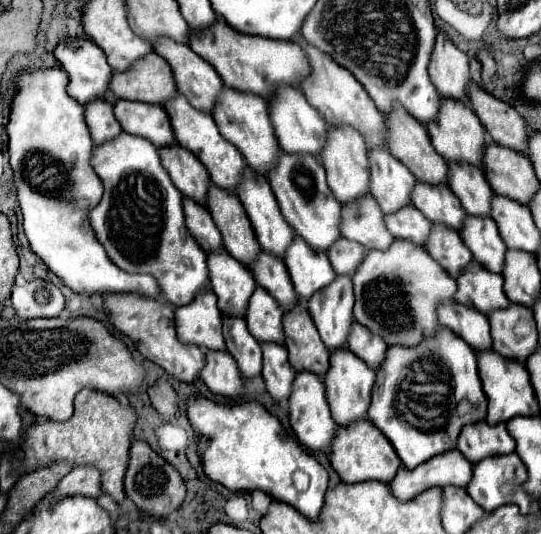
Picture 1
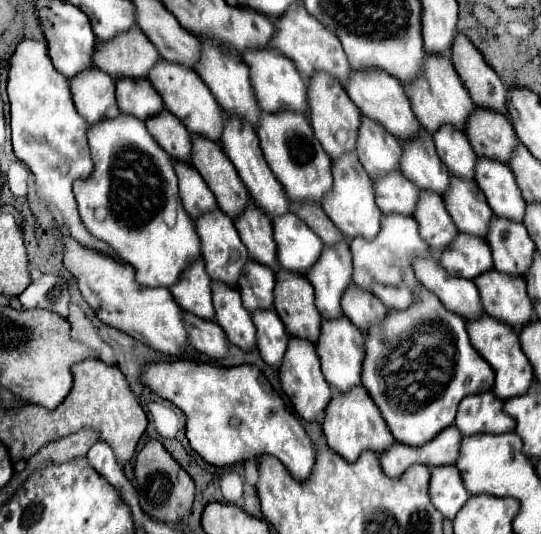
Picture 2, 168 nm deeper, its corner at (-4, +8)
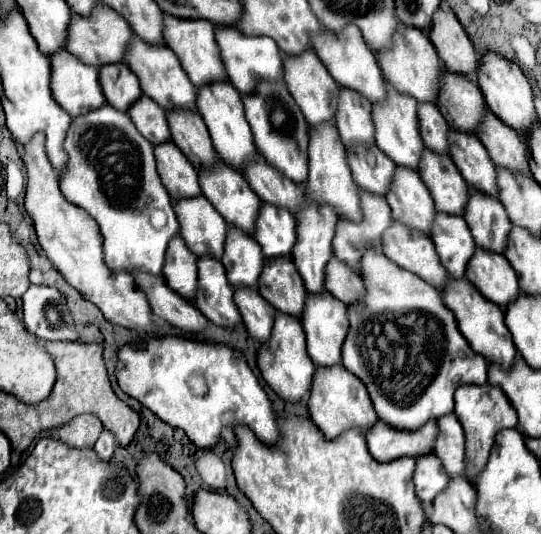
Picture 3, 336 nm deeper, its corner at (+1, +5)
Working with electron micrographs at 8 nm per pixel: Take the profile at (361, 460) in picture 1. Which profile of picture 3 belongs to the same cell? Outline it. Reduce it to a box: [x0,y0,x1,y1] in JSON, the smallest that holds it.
[308,367,378,441]

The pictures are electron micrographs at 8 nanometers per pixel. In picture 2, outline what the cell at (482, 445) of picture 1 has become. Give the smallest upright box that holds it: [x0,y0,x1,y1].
[455,390,515,436]

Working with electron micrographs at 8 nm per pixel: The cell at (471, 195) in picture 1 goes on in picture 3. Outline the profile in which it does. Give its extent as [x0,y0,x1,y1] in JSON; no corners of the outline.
[418,105,450,155]

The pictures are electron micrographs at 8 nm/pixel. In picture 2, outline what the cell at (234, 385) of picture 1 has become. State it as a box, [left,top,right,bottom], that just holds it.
[185,314,227,360]

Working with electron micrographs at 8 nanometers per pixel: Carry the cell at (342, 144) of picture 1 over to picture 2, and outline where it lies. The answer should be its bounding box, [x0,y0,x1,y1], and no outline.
[307,74,361,160]

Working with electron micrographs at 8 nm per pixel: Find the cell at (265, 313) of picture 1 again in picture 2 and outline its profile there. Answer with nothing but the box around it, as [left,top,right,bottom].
[239,260,273,312]

